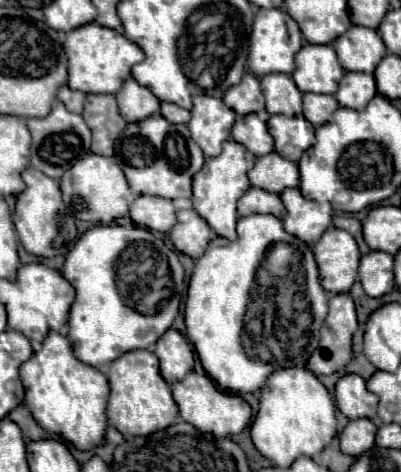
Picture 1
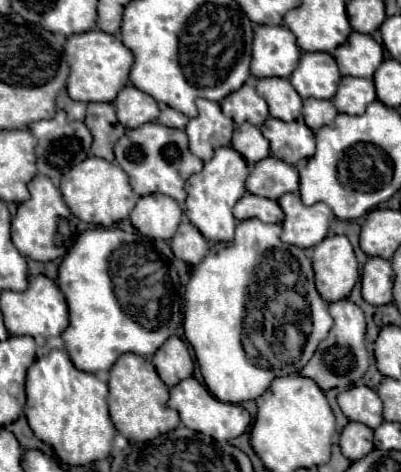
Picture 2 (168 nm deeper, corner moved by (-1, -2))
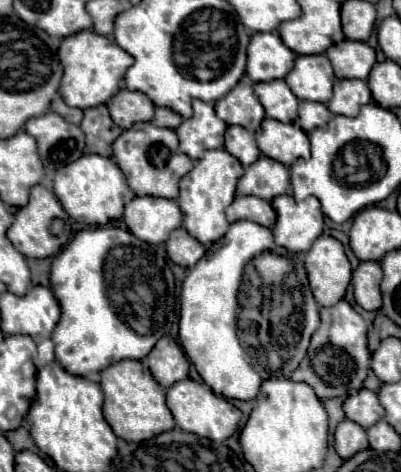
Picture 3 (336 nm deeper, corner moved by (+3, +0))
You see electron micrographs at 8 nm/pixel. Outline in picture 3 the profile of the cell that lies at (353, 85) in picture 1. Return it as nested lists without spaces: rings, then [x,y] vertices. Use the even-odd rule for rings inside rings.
[[[337,80],[333,84],[333,98],[327,102],[327,108],[333,114],[343,116],[357,116],[363,104],[371,102],[367,82],[357,80]]]

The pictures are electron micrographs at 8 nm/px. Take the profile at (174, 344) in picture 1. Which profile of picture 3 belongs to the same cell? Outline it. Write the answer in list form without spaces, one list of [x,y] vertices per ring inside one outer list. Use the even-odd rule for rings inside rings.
[[[165,336],[153,346],[153,350],[147,356],[147,366],[153,374],[153,378],[163,386],[169,388],[179,380],[185,380],[189,374],[189,362],[179,348],[179,344]]]

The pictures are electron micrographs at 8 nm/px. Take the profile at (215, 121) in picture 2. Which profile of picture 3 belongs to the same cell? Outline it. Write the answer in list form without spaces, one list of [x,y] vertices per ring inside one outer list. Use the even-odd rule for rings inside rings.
[[[193,102],[195,114],[189,120],[183,120],[175,130],[179,136],[179,150],[191,160],[199,160],[201,154],[209,148],[223,148],[223,134],[227,124],[217,118],[213,104]]]

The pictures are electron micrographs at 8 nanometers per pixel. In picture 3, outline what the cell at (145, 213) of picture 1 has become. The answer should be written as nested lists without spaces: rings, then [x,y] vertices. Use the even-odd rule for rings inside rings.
[[[133,198],[125,206],[123,220],[135,238],[149,244],[163,244],[171,230],[181,226],[181,210],[175,200],[167,198]]]

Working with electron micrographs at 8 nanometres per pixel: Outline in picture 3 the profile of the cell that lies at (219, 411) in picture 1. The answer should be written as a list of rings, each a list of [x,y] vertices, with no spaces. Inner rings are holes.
[[[185,378],[167,390],[167,406],[173,412],[173,418],[181,430],[193,432],[213,442],[223,442],[229,436],[233,436],[241,420],[241,412],[233,404],[229,404],[221,396],[215,396],[213,390],[209,390],[209,386],[193,382],[191,378]]]

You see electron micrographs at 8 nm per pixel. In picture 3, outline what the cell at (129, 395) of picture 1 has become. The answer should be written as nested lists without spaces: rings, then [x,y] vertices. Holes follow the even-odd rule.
[[[121,360],[107,366],[107,372],[101,372],[101,390],[105,394],[103,416],[125,442],[141,442],[175,426],[171,410],[165,404],[165,390],[157,386],[141,360]]]

